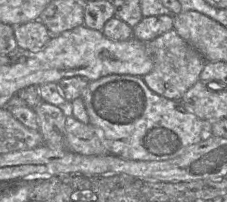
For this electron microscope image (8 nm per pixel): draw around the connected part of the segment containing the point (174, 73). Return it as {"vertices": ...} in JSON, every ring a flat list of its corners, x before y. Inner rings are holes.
{"vertices":[[173,29,147,42,146,48,153,61,153,68,142,78,156,94,168,99,180,100,185,92,200,80,200,74,207,61]]}

